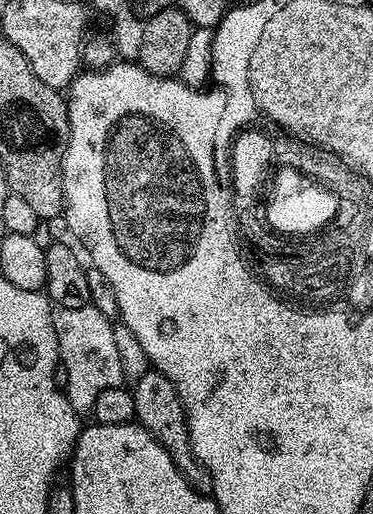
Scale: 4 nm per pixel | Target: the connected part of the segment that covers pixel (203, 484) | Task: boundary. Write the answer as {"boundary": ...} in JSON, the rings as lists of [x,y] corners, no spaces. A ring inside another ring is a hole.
{"boundary":[[[150,368],[133,382],[131,395],[135,409],[135,422],[145,427],[159,441],[161,448],[169,452],[173,464],[177,464],[177,468],[183,473],[185,480],[189,480],[194,490],[200,490],[203,494],[211,494],[211,473],[199,463],[193,452],[187,426],[187,413],[173,380],[169,380],[169,376],[165,376],[161,371]]]}

